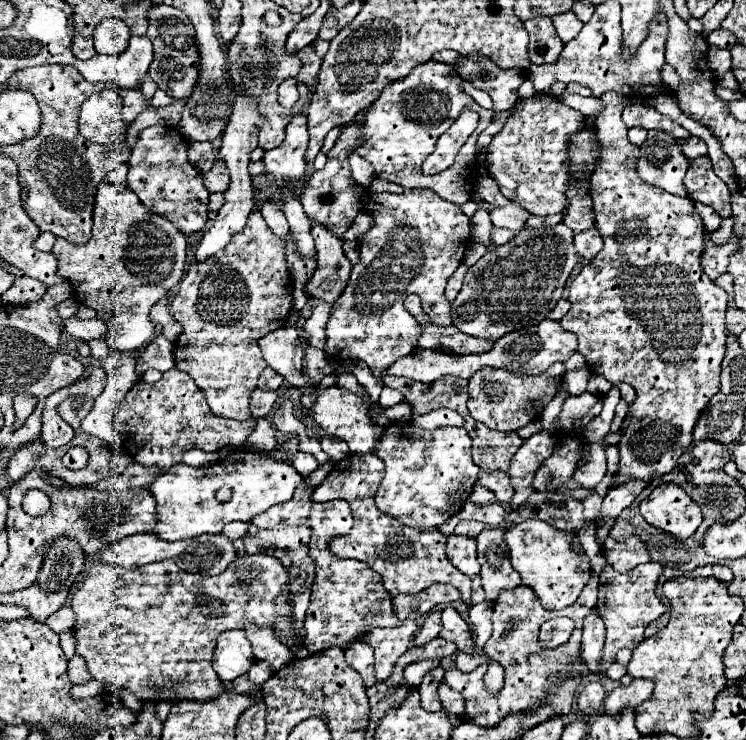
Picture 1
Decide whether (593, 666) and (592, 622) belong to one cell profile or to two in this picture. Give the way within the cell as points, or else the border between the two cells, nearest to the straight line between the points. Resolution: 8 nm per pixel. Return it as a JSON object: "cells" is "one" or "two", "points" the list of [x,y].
{"cells":"one","points":[[589,643]]}

